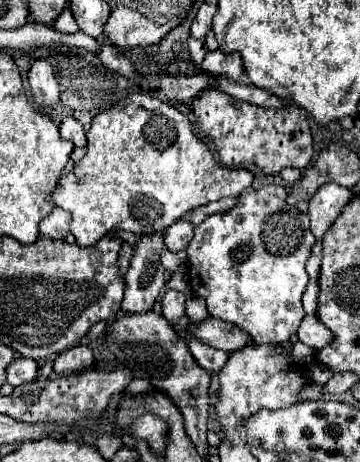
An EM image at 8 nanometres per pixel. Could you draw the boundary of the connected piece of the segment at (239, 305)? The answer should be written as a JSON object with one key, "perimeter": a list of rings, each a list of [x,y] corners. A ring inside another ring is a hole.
{"perimeter":[[[268,184],[252,192],[242,192],[238,200],[232,210],[216,212],[196,226],[194,238],[188,244],[190,286],[196,296],[206,300],[212,318],[240,326],[258,344],[286,344],[306,316],[302,308],[302,294],[308,284],[304,264],[316,242],[310,232],[310,218],[296,206],[286,204],[284,186]]]}

